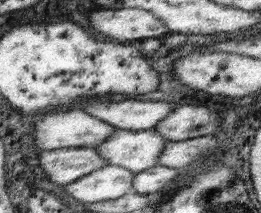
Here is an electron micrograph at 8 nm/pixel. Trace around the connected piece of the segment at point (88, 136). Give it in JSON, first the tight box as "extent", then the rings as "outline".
{"extent":[32,109,116,150],"outline":[[[80,109],[49,112],[34,119],[32,138],[38,150],[57,148],[96,148],[116,128]]]}

